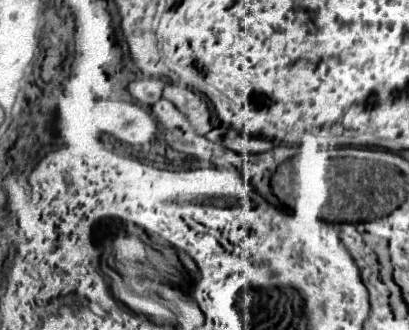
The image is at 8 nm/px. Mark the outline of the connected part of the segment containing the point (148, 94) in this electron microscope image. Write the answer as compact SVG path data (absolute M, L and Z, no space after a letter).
M138 78L138 80L134 80L134 82L128 84L130 96L132 96L138 104L142 104L142 106L146 106L146 108L152 106L150 100L158 102L158 100L162 98L162 90L164 90L164 82L162 82L160 78Z

